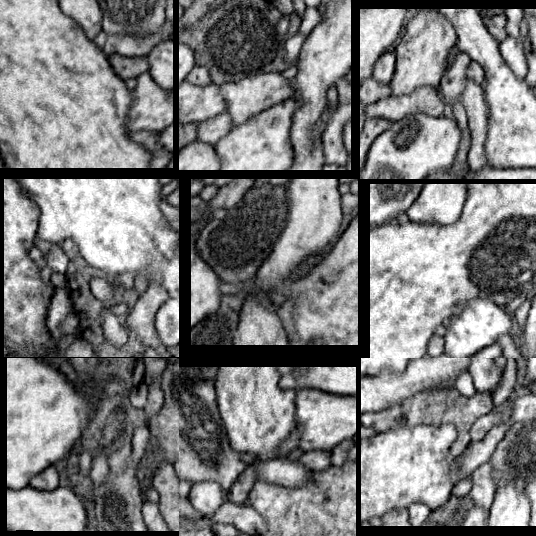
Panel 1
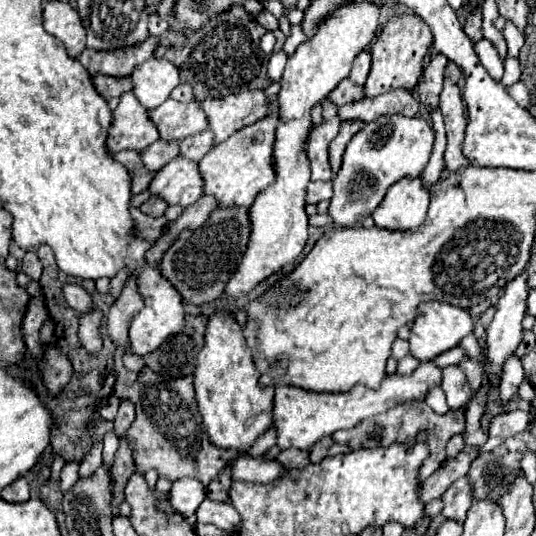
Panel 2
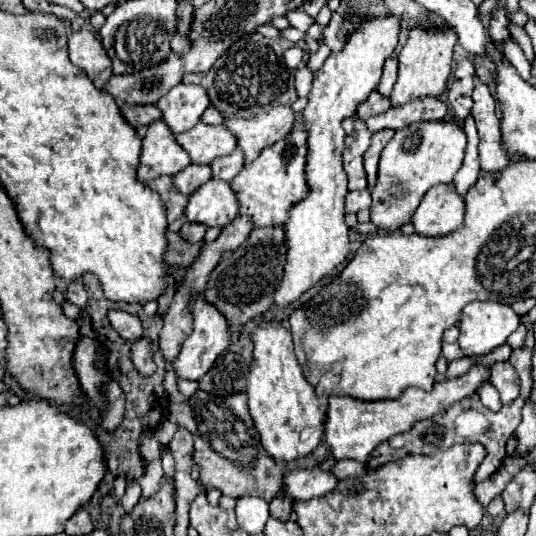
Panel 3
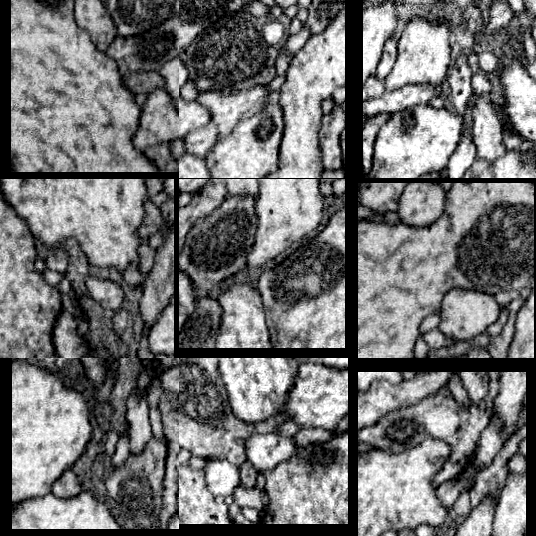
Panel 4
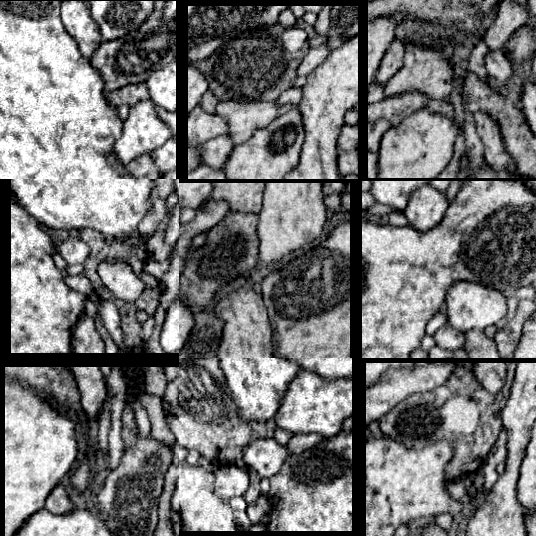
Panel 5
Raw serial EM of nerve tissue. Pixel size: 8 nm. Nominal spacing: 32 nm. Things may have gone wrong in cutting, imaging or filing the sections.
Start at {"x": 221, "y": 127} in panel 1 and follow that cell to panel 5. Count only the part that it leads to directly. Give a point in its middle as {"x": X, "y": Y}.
{"x": 215, "y": 155}

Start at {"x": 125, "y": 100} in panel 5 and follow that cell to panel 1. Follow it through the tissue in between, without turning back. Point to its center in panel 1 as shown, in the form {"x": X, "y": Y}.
{"x": 125, "y": 68}

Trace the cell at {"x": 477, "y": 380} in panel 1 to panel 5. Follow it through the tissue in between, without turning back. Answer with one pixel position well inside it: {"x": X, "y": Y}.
{"x": 490, "y": 370}

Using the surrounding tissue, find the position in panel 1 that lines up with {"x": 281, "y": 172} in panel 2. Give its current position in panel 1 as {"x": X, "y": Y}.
{"x": 297, "y": 155}

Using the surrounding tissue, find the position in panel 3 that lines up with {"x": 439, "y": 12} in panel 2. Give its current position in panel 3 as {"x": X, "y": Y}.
{"x": 462, "y": 12}

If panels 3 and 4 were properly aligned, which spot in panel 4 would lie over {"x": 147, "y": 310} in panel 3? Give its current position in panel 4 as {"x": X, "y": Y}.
{"x": 126, "y": 282}

